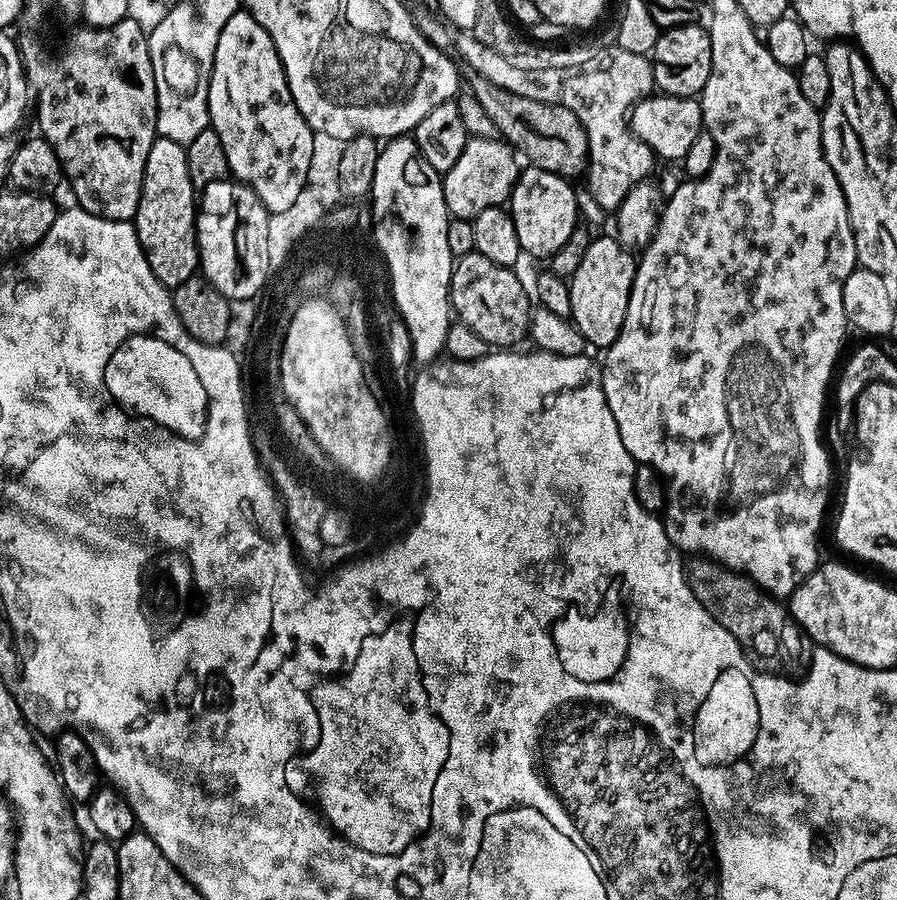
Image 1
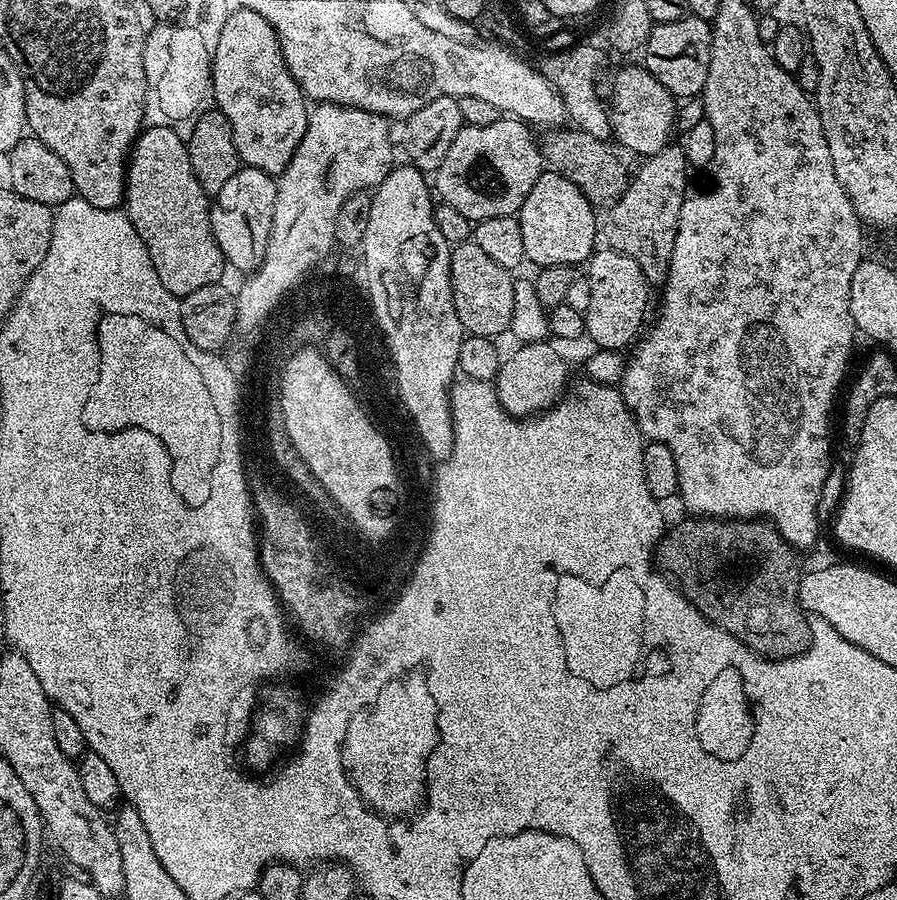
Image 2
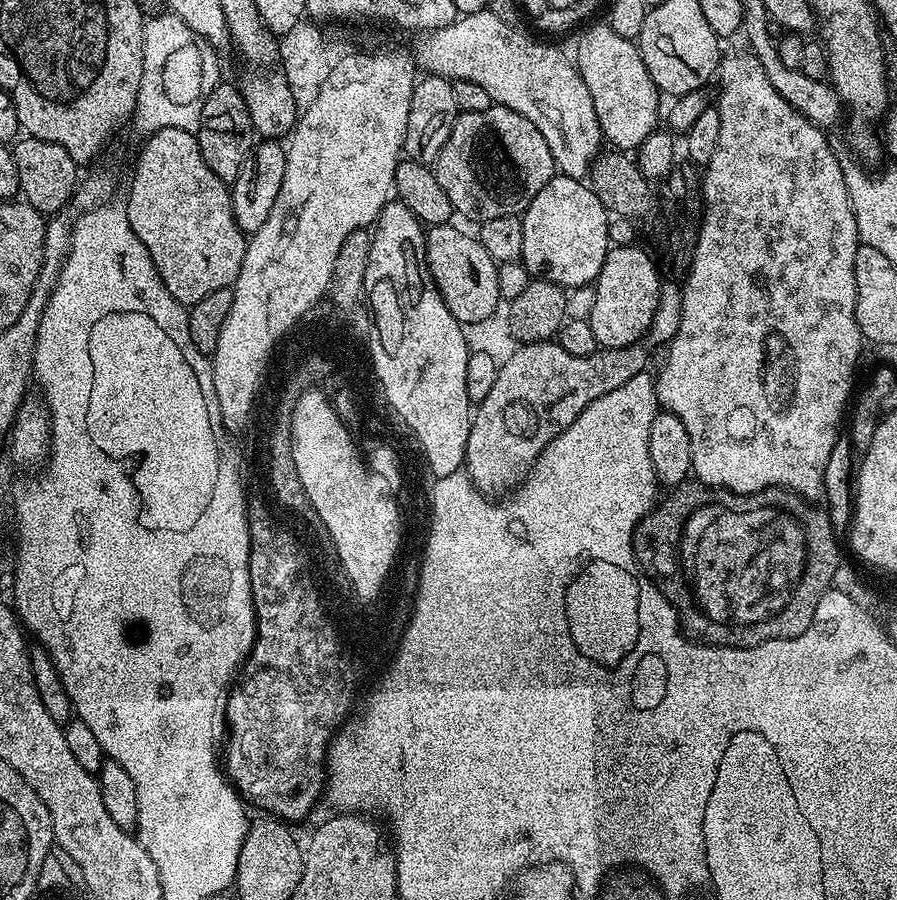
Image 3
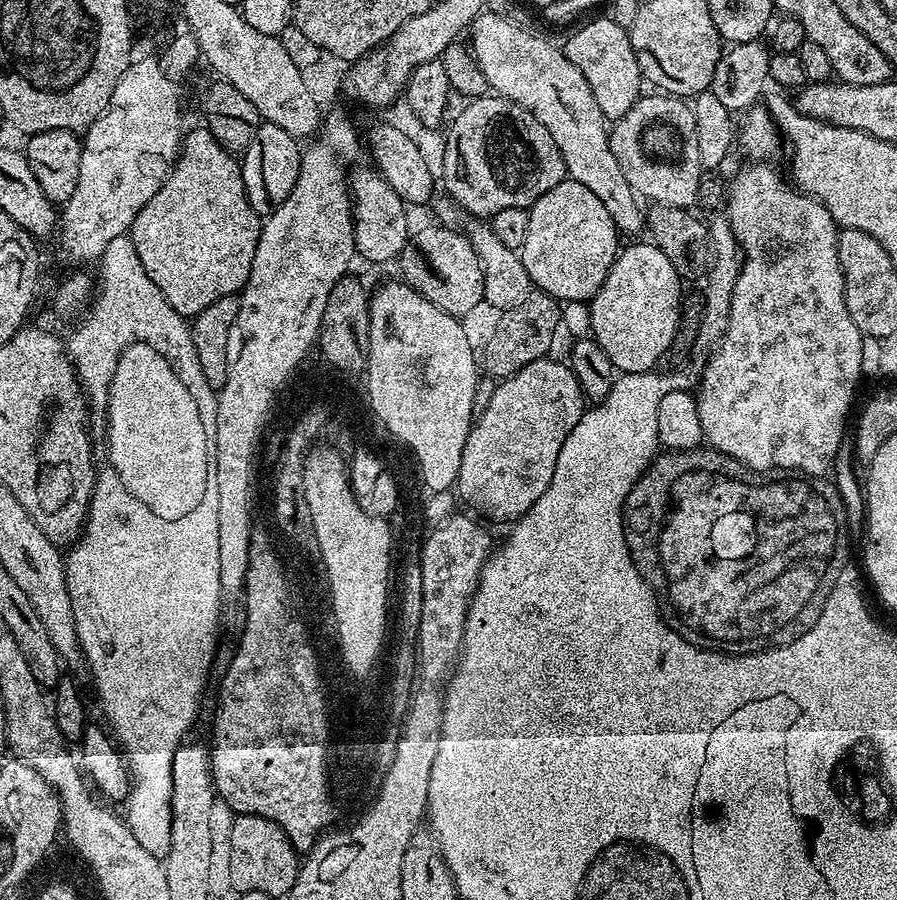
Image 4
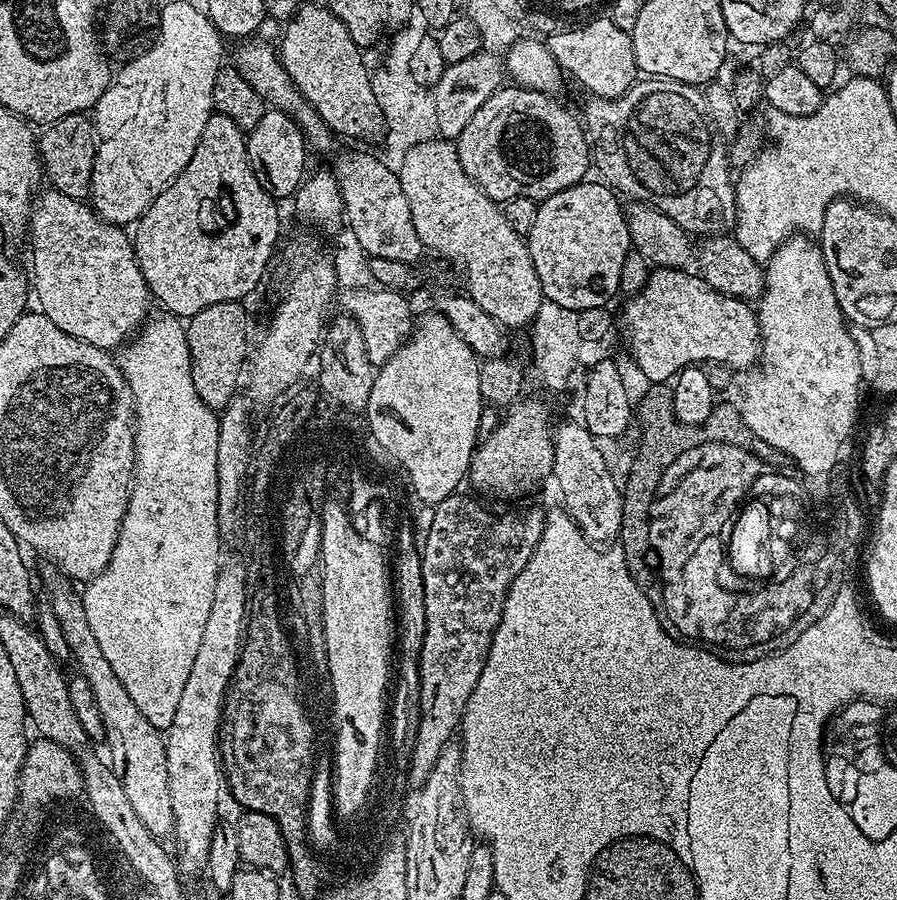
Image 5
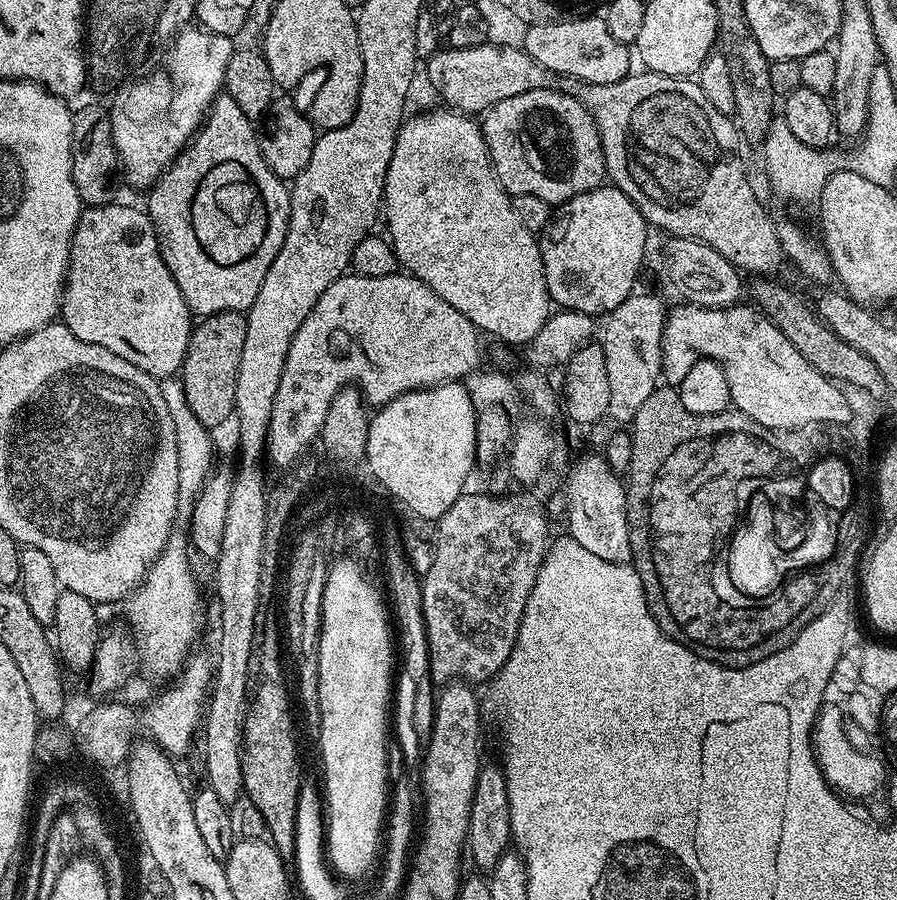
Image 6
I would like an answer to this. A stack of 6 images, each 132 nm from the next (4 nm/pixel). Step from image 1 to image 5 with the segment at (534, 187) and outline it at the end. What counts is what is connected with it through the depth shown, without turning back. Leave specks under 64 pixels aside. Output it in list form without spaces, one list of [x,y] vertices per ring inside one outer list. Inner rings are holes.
[[[581,182],[566,190],[558,190],[558,194],[539,201],[534,230],[530,230],[526,238],[545,300],[558,302],[558,306],[566,306],[566,310],[608,308],[620,292],[620,275],[624,272],[628,252],[630,256],[633,251],[624,208],[620,204],[621,197],[603,182],[588,183]]]

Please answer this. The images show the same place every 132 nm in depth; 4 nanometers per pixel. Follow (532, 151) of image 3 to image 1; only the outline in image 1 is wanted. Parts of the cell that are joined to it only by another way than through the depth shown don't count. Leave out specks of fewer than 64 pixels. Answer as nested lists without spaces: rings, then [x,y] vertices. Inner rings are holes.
[[[471,137],[462,150],[462,158],[458,158],[458,162],[454,162],[454,166],[450,166],[450,170],[442,176],[449,217],[472,221],[482,214],[482,210],[507,205],[512,199],[512,191],[521,171],[518,153],[507,141],[501,138]]]

